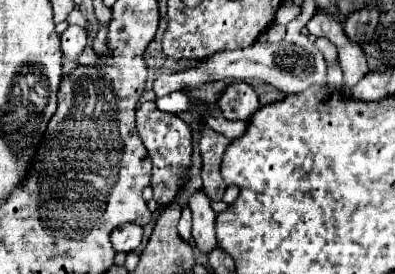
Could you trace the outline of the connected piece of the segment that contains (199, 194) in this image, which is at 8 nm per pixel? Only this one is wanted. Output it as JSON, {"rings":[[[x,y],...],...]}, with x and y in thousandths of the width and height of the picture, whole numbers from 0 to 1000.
{"rings":[[[496,690],[481,712],[476,755],[486,763],[486,865],[511,923],[527,923],[547,901],[547,850],[542,850],[542,807],[547,777],[532,755],[532,726],[511,690]]]}

